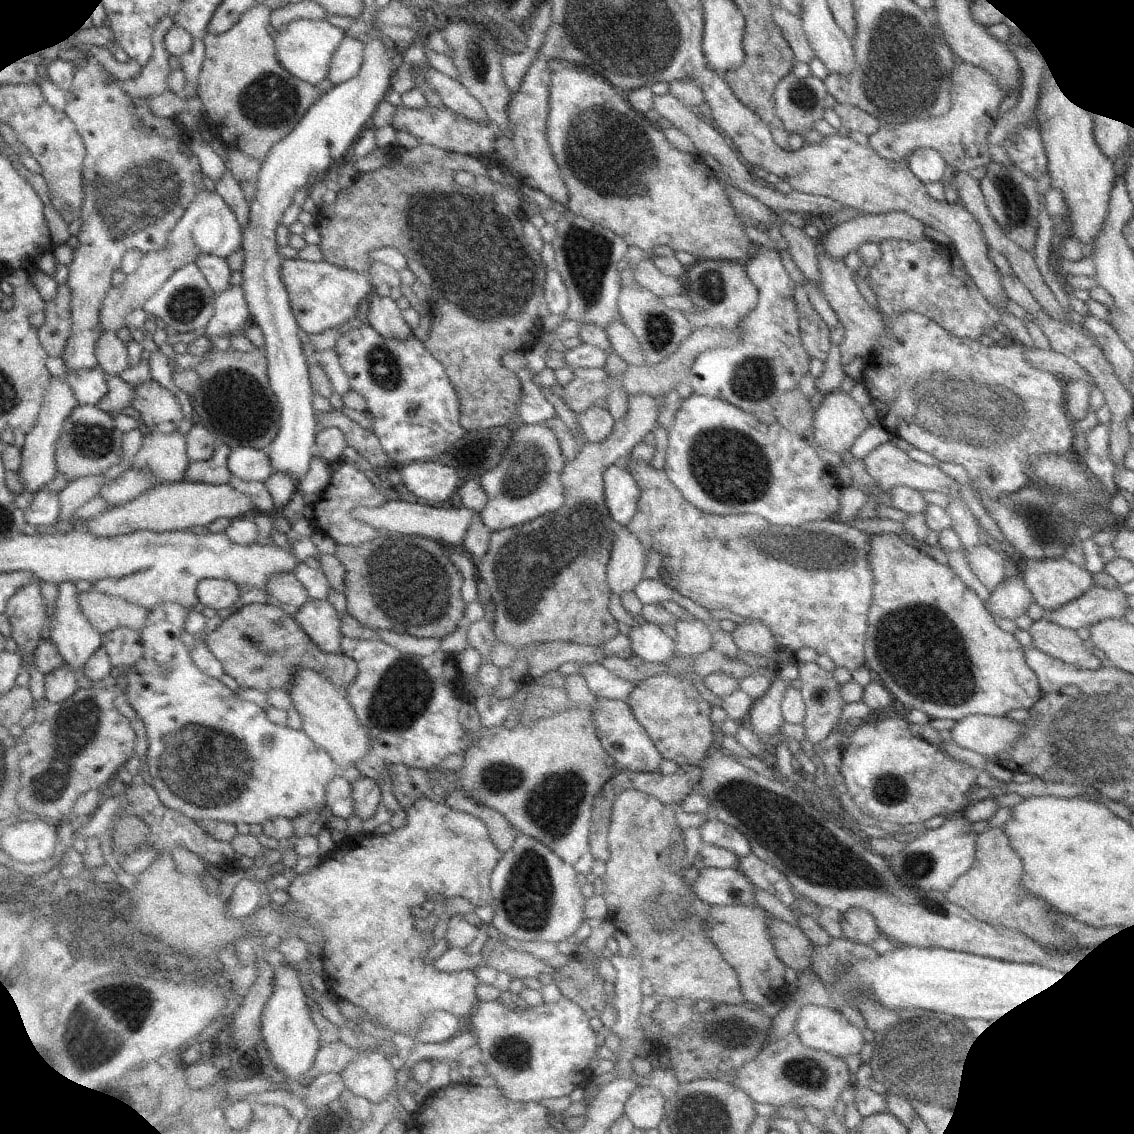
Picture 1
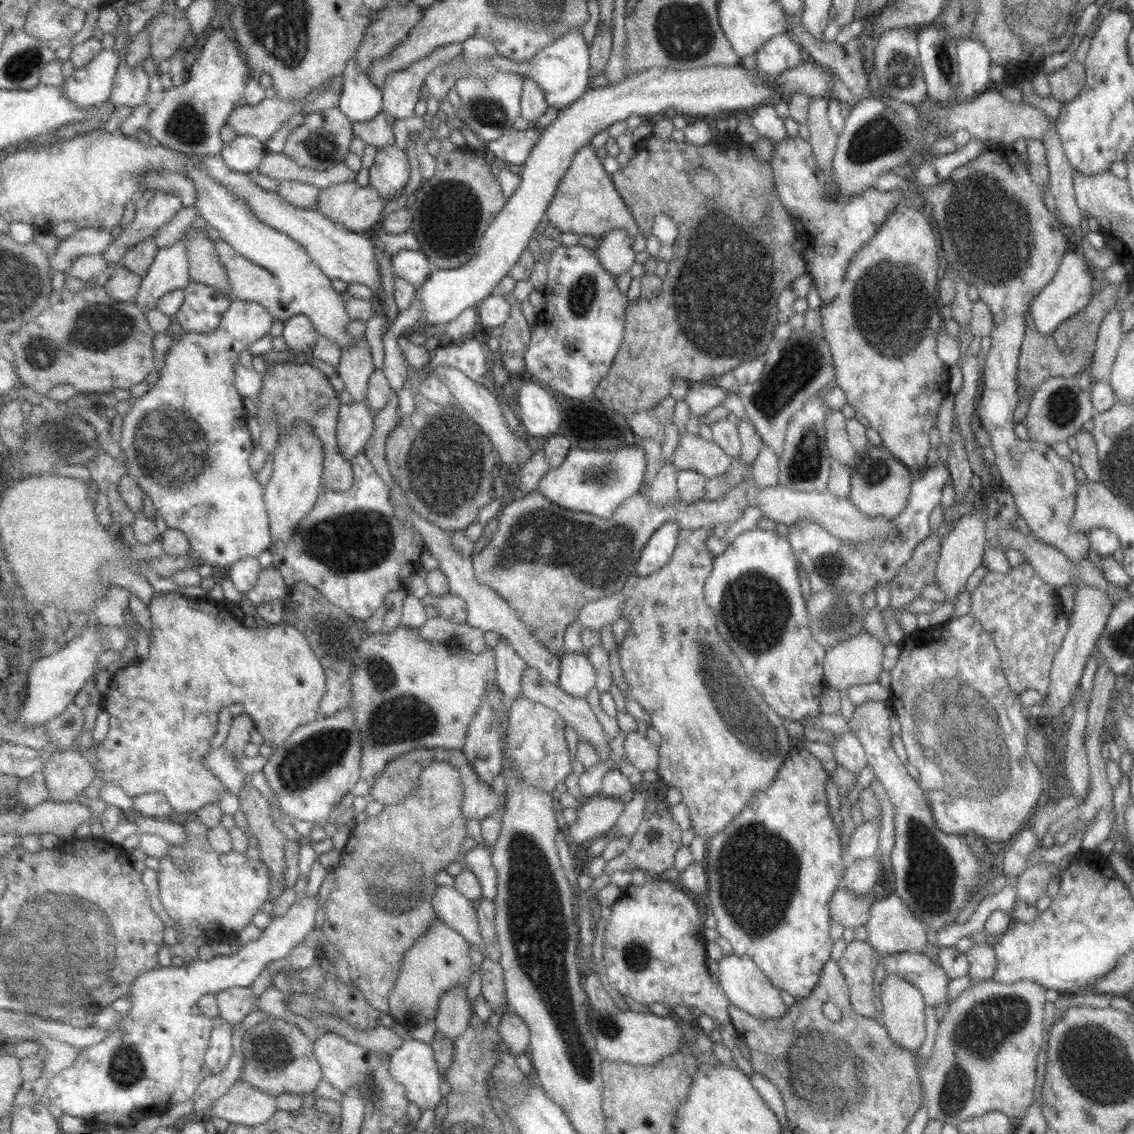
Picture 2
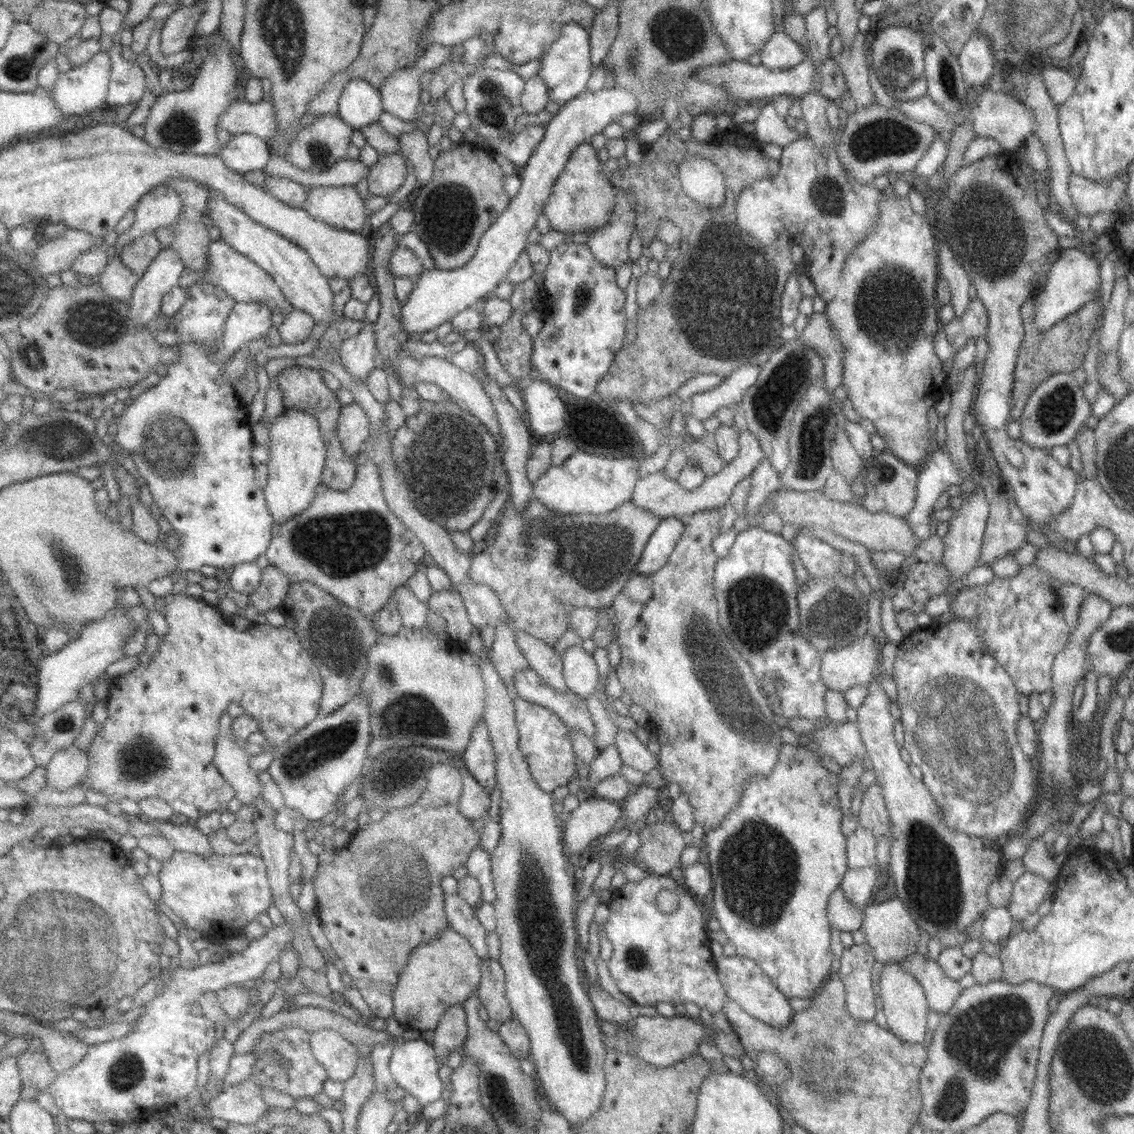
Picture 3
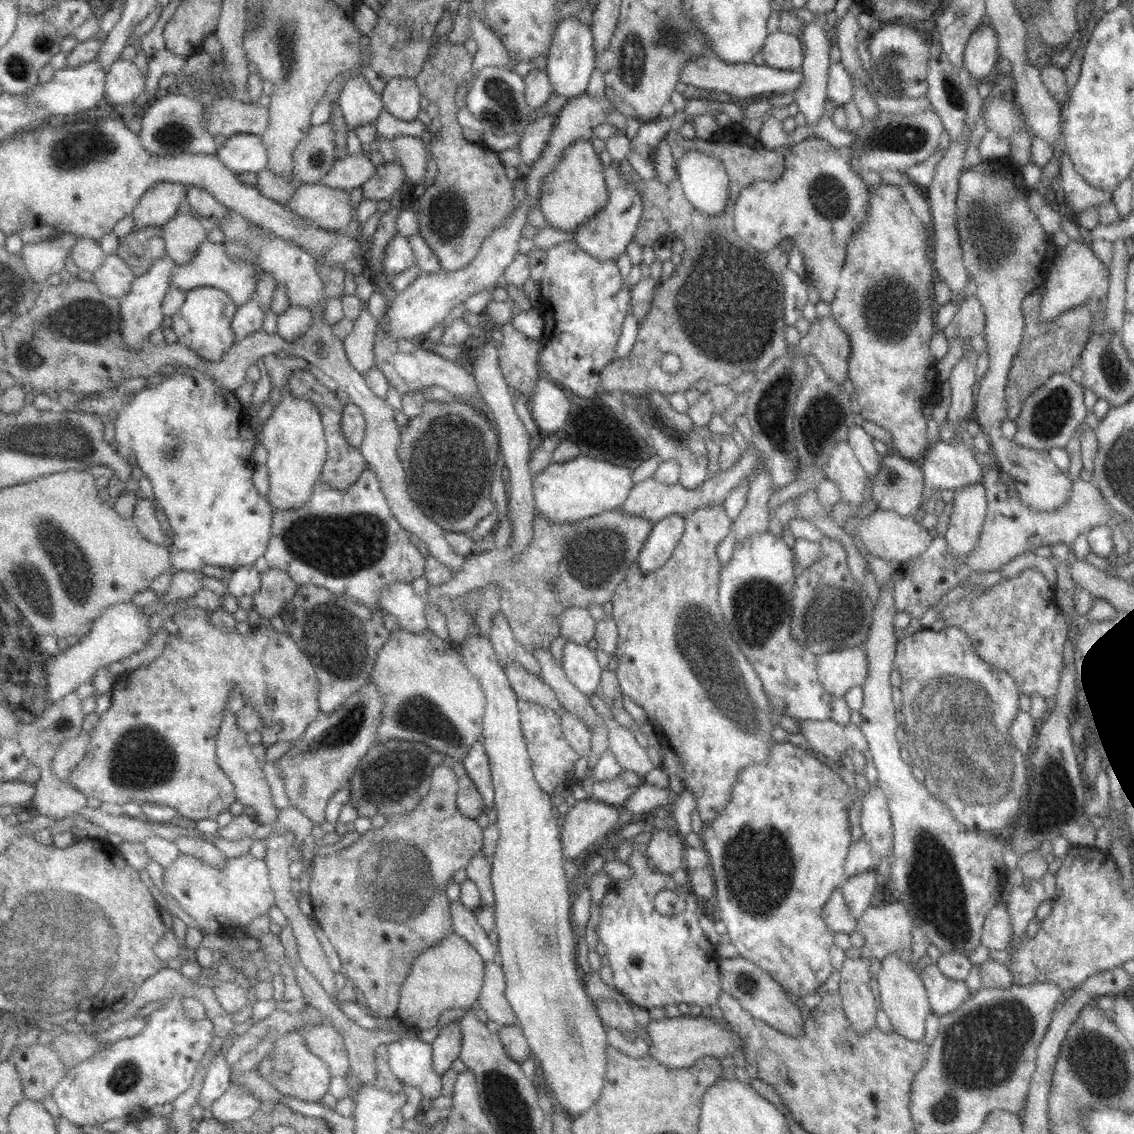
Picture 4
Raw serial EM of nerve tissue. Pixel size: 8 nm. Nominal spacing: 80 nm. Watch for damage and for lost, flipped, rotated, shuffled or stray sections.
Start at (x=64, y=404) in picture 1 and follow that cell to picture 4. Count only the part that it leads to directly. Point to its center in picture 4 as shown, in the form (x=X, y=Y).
(x=229, y=118)

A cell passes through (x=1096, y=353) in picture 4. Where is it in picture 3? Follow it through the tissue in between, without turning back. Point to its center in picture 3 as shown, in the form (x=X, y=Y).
(x=1107, y=364)

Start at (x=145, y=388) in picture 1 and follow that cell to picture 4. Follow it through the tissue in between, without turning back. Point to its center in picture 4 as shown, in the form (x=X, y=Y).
(x=389, y=179)

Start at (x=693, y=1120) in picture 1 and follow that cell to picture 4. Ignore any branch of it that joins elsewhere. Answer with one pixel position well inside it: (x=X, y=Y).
(x=294, y=1071)

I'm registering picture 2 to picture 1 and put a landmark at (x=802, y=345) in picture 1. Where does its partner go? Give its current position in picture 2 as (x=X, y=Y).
(x=890, y=579)

